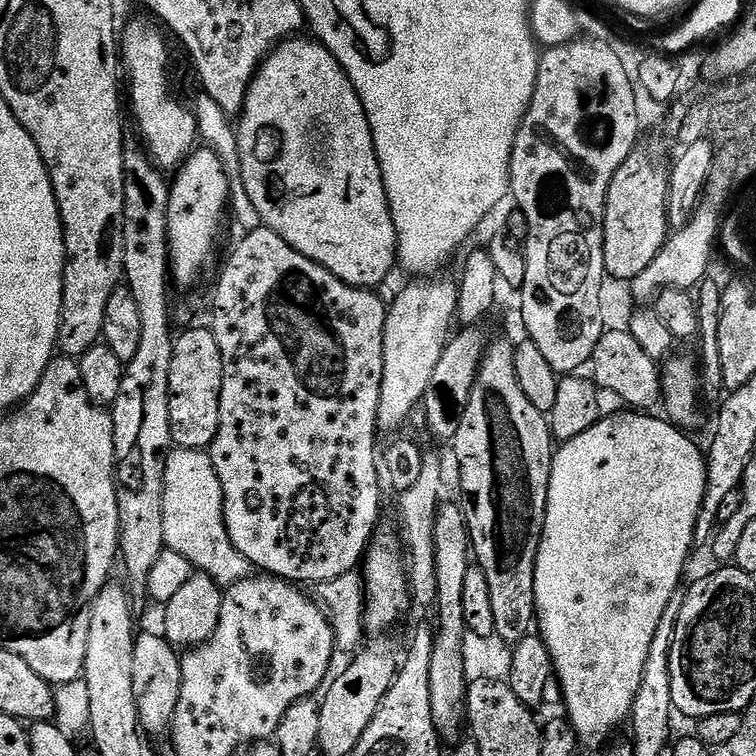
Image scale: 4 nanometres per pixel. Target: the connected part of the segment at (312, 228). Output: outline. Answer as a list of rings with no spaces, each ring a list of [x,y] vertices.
[[[289,38],[277,44],[263,64],[256,69],[256,76],[250,82],[248,92],[244,95],[244,108],[238,114],[238,123],[235,125],[236,138],[238,140],[238,158],[240,159],[240,177],[254,202],[255,209],[260,215],[260,223],[265,228],[274,230],[283,240],[298,254],[310,258],[316,264],[321,264],[330,274],[334,274],[342,282],[353,284],[355,288],[366,288],[369,290],[379,289],[379,284],[387,278],[398,264],[396,254],[396,231],[392,221],[392,211],[388,205],[388,195],[384,189],[382,170],[378,162],[378,154],[374,146],[374,138],[370,130],[370,122],[366,118],[366,110],[345,74],[344,68],[336,61],[334,54],[325,48],[319,40],[309,38]]]

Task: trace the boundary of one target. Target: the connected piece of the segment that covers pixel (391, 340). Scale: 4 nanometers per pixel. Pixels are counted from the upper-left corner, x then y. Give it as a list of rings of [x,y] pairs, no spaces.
[[[416,278],[408,284],[396,297],[392,304],[387,305],[386,330],[382,338],[382,394],[378,402],[378,428],[381,433],[396,428],[408,420],[412,411],[424,399],[426,386],[430,386],[430,377],[442,359],[442,350],[446,350],[450,337],[453,335],[456,320],[457,285],[441,278]]]

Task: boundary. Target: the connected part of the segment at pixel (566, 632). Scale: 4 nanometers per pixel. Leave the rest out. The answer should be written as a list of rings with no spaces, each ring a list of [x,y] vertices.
[[[640,410],[623,411],[617,416],[605,415],[597,420],[594,426],[590,426],[586,434],[578,434],[578,438],[565,440],[555,449],[546,518],[538,546],[538,558],[534,566],[535,623],[538,625],[538,634],[544,639],[544,645],[548,647],[548,653],[552,659],[552,670],[558,684],[560,680],[560,692],[564,695],[565,710],[563,711],[566,713],[566,718],[574,726],[577,741],[588,748],[602,747],[603,749],[613,739],[611,736],[615,734],[616,727],[623,720],[625,723],[632,715],[634,694],[638,694],[638,686],[642,682],[646,654],[650,654],[650,642],[654,642],[654,630],[658,630],[658,618],[662,618],[670,598],[681,587],[680,579],[684,576],[688,555],[691,554],[692,548],[694,549],[696,519],[704,501],[708,481],[708,465],[702,455],[702,448],[688,437],[691,435],[687,431],[677,428],[667,418],[659,420],[658,417],[648,416],[652,414],[645,414]]]

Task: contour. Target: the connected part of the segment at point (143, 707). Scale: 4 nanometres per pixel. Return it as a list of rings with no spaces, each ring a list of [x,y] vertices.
[[[159,631],[137,635],[134,642],[134,702],[138,706],[140,727],[149,737],[160,736],[172,727],[174,710],[182,688],[181,653]]]

